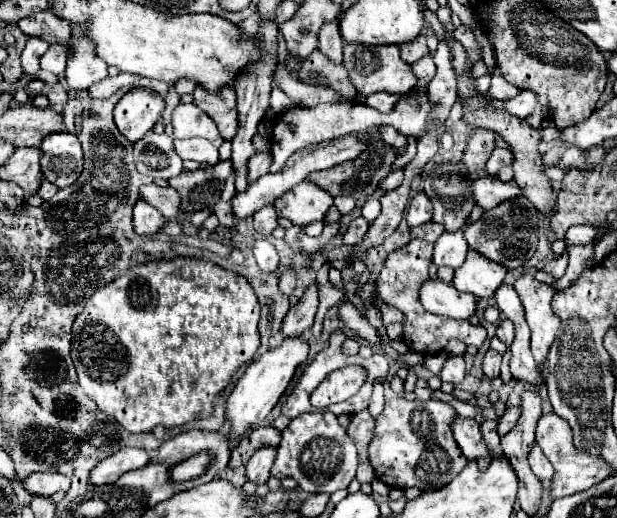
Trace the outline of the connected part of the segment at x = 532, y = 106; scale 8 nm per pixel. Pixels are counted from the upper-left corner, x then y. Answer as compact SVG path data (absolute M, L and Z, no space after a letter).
M522 90L516 98L506 100L506 102L502 102L502 100L492 100L490 104L492 104L494 108L498 108L498 110L506 110L508 114L526 120L526 122L528 122L530 126L534 126L535 129L541 125L542 106L538 102L536 92L532 92L532 90Z

